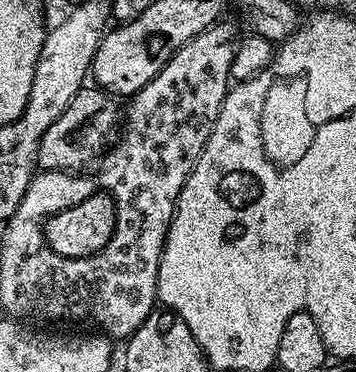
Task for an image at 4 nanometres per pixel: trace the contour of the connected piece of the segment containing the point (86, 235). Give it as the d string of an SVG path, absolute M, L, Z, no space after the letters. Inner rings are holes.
M100 180L100 184L94 182L92 190L86 194L86 202L79 210L72 206L70 196L36 196L36 200L32 200L32 224L36 224L34 232L46 254L88 256L97 246L106 243L110 236L110 226L114 226L112 200L108 197L111 192L104 180Z

